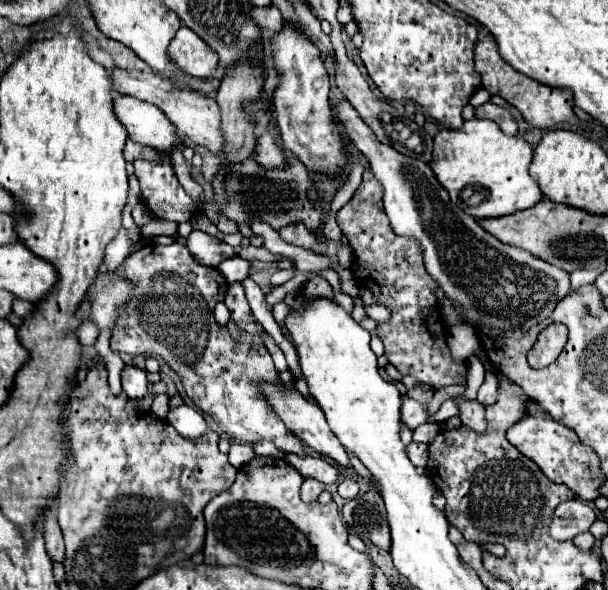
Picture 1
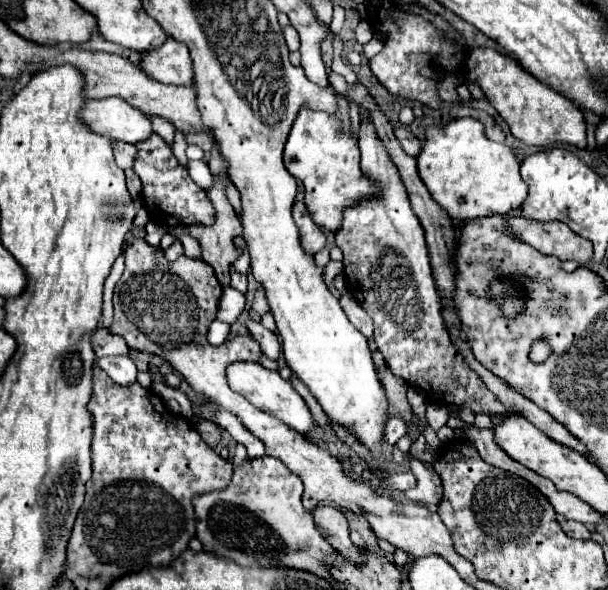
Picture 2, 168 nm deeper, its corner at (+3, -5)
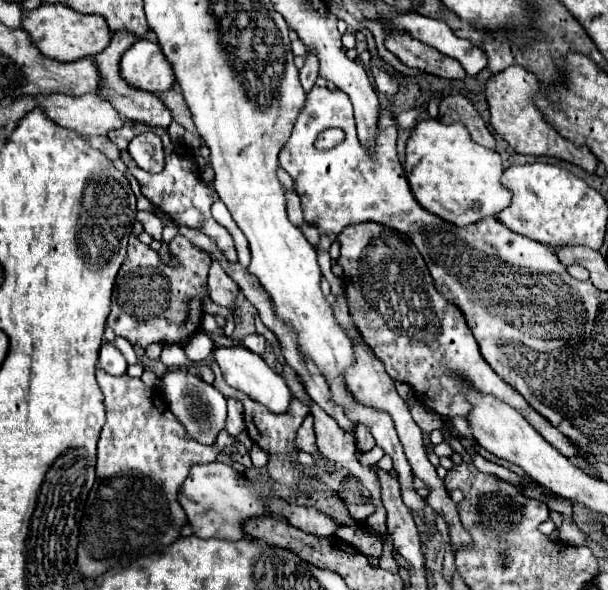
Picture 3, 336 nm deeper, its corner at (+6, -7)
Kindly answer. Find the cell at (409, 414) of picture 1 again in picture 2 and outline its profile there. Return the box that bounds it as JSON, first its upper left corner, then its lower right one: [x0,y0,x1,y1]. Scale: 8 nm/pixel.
[386,418,406,446]

